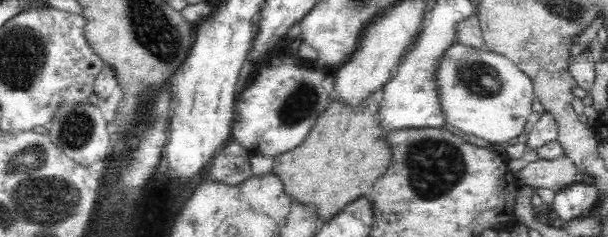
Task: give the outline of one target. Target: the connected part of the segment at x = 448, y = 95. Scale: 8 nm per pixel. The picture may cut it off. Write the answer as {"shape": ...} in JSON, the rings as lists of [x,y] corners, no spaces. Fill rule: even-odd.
{"shape":[[[453,41],[434,65],[434,86],[444,123],[489,143],[508,142],[525,131],[535,99],[532,81],[501,54]]]}

